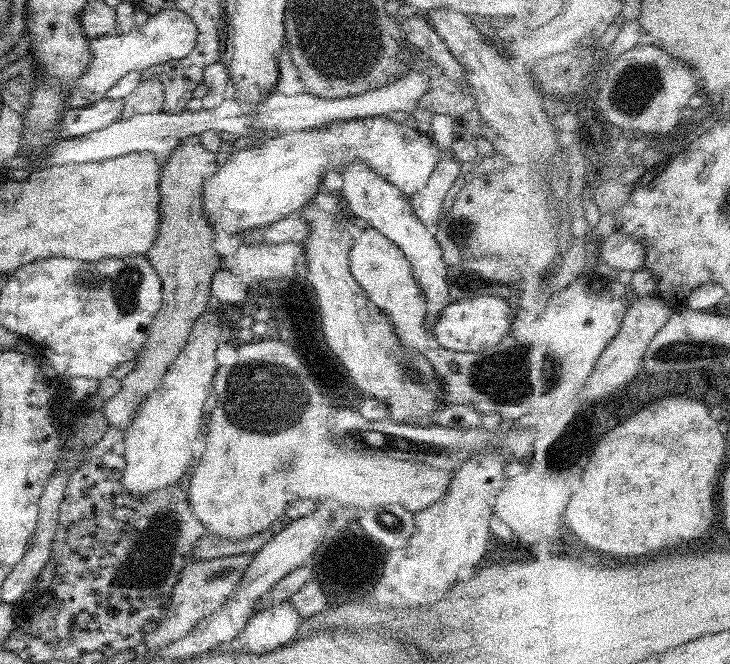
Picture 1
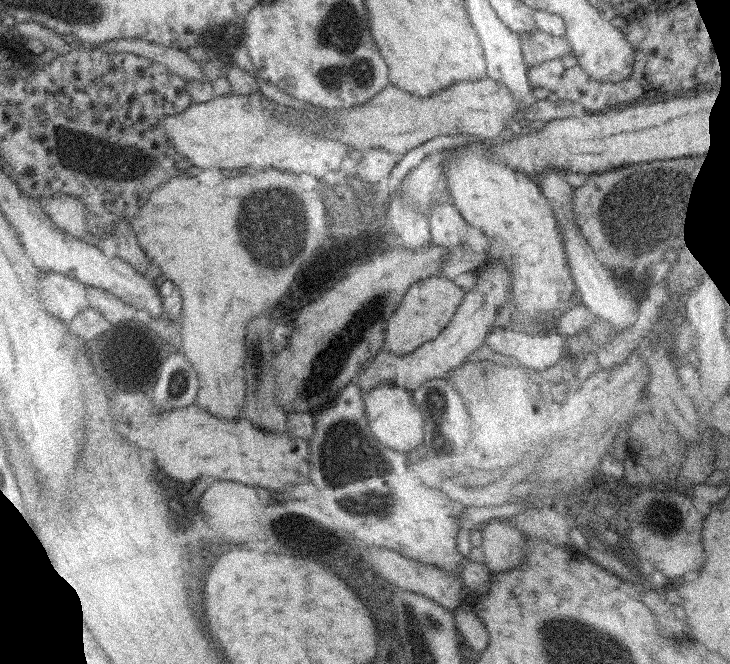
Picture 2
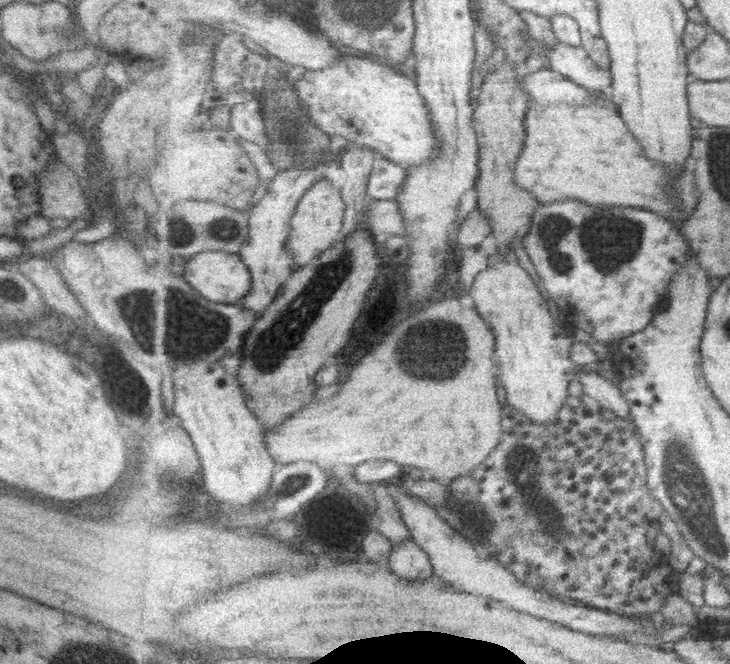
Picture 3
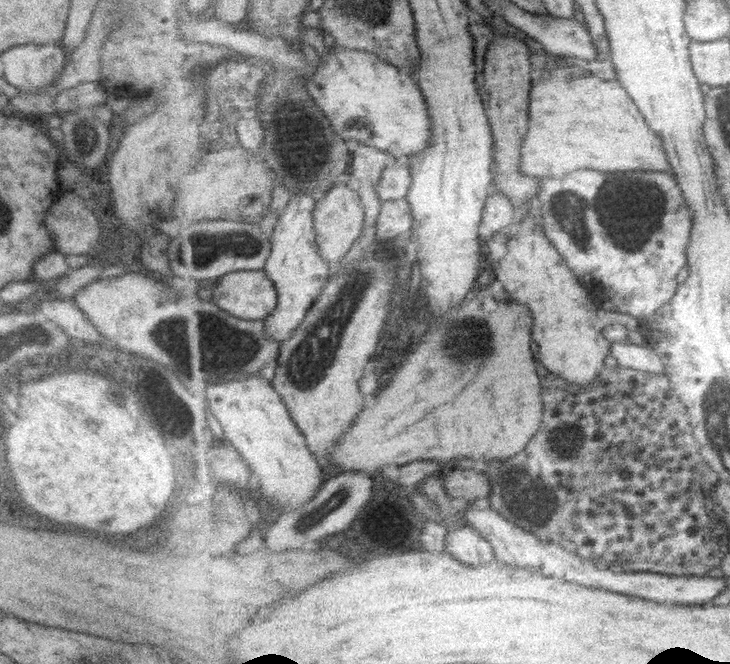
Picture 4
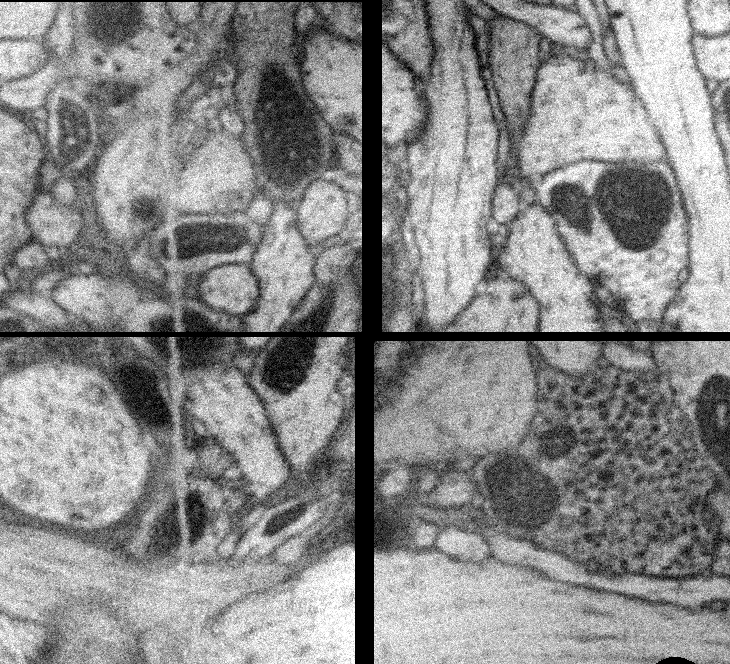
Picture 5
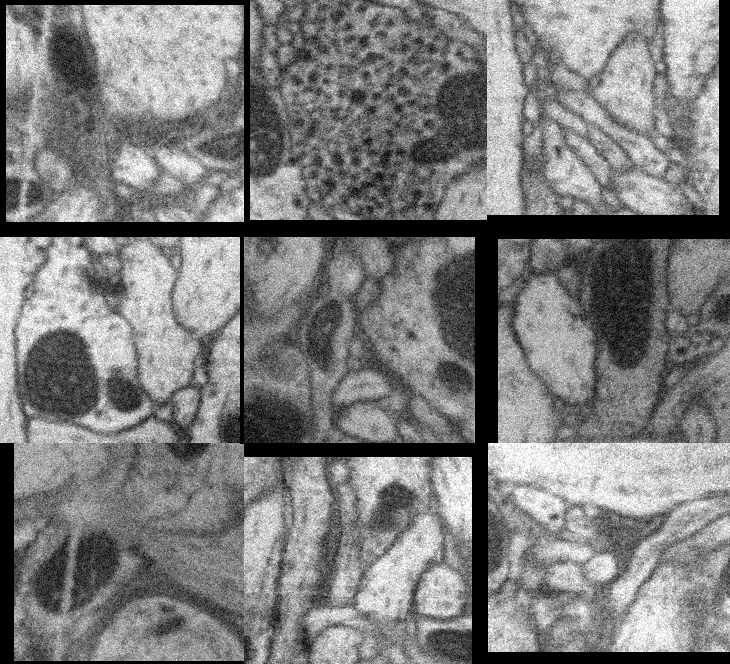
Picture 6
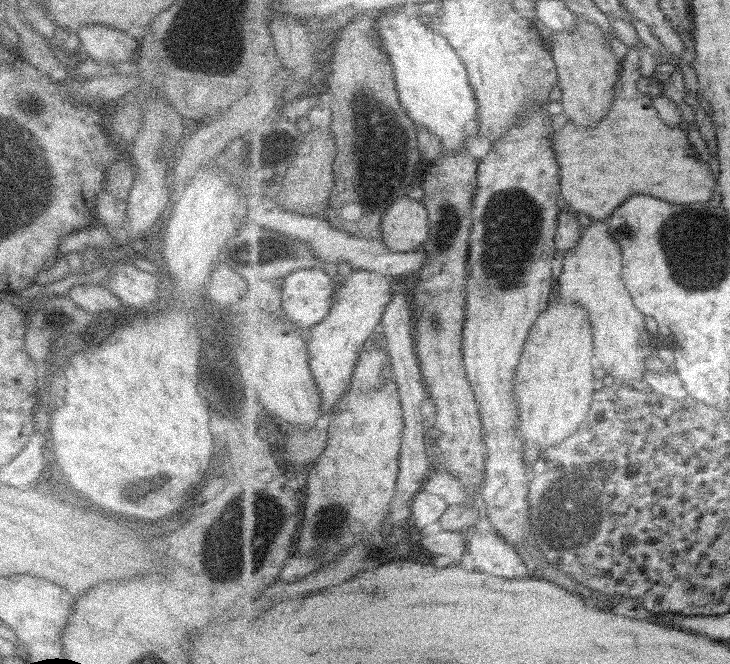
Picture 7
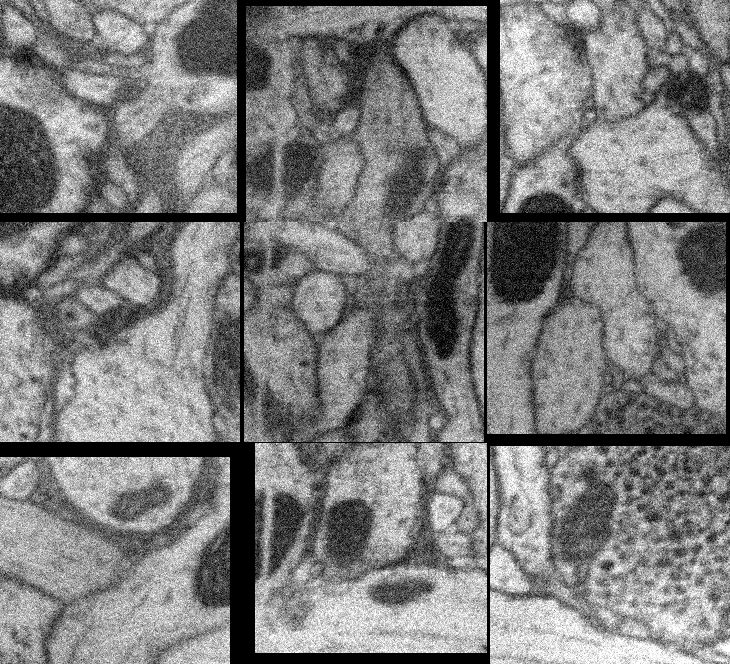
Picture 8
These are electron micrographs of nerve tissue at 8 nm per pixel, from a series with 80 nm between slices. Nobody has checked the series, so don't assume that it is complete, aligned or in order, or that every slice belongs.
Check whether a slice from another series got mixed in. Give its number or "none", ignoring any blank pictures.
none

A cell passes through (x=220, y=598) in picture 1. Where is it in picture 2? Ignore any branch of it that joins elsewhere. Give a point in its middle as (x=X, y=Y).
(x=67, y=211)

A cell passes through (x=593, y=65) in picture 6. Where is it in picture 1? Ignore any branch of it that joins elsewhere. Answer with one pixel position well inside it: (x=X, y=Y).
(x=89, y=212)

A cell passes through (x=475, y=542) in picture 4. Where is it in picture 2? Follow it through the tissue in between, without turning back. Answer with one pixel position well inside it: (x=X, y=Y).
(x=64, y=296)

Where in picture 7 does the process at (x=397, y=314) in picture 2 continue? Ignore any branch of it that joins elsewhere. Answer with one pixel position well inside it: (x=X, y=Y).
(x=406, y=226)

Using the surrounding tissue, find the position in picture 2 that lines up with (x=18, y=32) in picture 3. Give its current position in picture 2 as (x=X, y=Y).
(x=679, y=557)

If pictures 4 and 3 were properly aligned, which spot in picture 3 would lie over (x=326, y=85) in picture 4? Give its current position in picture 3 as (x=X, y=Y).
(x=322, y=76)

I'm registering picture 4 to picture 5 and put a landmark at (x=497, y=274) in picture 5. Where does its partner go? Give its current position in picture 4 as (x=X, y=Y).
(x=490, y=279)

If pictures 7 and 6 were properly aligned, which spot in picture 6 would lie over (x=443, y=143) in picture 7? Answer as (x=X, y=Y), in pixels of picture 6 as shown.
(x=556, y=292)

